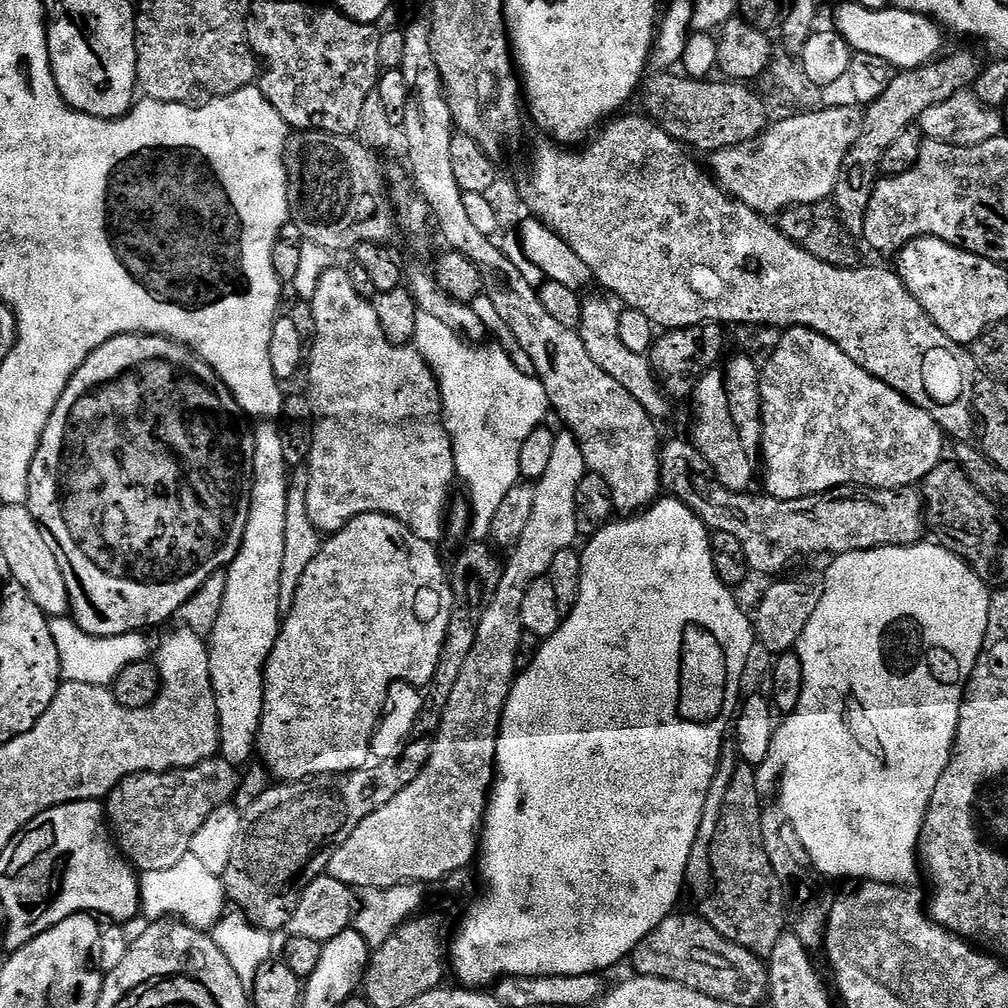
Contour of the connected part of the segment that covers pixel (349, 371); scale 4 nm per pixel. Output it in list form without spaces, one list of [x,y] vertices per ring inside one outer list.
[[[333,266],[326,270],[326,274],[322,274],[322,278],[318,282],[318,290],[310,298],[310,303],[314,314],[314,330],[316,331],[316,335],[310,341],[310,351],[306,356],[306,372],[308,368],[306,395],[312,401],[312,418],[314,421],[312,449],[306,461],[308,478],[306,510],[310,516],[310,522],[314,522],[317,532],[321,534],[335,534],[340,532],[356,516],[380,512],[383,516],[395,516],[410,531],[418,534],[418,538],[422,538],[428,544],[439,545],[444,532],[446,536],[446,513],[450,508],[448,495],[452,492],[452,483],[455,485],[458,477],[452,439],[444,425],[444,404],[440,400],[440,384],[436,381],[436,375],[432,373],[432,367],[418,355],[415,347],[391,344],[388,341],[386,334],[382,334],[382,322],[378,322],[375,303],[362,298],[362,294],[358,294],[358,290],[354,290],[354,282],[350,282],[350,274],[343,267],[340,269],[339,266]]]

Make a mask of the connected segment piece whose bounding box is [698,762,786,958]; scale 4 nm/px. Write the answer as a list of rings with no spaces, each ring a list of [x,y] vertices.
[[[740,762],[734,770],[734,778],[730,778],[730,790],[726,790],[722,814],[710,846],[712,886],[707,896],[699,901],[698,912],[722,938],[767,958],[785,935],[786,901],[784,887],[780,885],[764,845],[766,825],[760,813],[760,780],[756,772],[753,765]]]

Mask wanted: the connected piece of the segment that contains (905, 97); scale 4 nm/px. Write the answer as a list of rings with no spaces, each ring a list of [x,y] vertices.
[[[968,48],[947,52],[937,56],[928,64],[897,71],[892,77],[890,86],[886,86],[882,98],[867,105],[863,113],[861,132],[842,162],[841,172],[838,174],[837,184],[833,188],[830,199],[841,224],[849,235],[858,236],[864,231],[866,210],[872,197],[873,185],[878,179],[876,167],[886,146],[890,146],[890,142],[894,142],[894,138],[898,138],[898,134],[902,134],[904,128],[913,127],[919,121],[920,115],[930,110],[930,106],[944,102],[946,98],[975,85],[982,67],[979,54],[971,52]]]

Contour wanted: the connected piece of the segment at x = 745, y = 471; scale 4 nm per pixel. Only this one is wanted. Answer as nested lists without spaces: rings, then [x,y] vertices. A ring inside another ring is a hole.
[[[705,371],[696,382],[696,391],[690,397],[690,403],[696,407],[696,417],[692,420],[690,439],[702,454],[702,458],[706,458],[715,479],[720,480],[722,486],[735,492],[749,491],[753,487],[751,484],[754,464],[746,458],[741,439],[738,438],[738,430],[734,426],[733,419],[730,418],[723,371]]]

